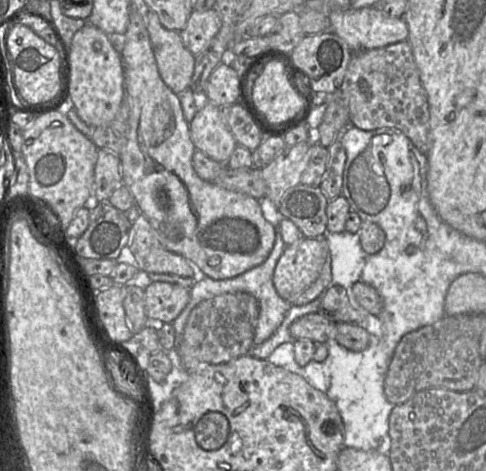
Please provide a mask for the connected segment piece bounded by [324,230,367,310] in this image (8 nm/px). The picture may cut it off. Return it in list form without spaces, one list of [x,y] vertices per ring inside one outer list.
[[[326,232],[324,235],[331,257],[332,284],[346,289],[349,302],[353,308],[363,309],[357,302],[352,285],[360,280],[367,254],[361,247],[358,233]]]

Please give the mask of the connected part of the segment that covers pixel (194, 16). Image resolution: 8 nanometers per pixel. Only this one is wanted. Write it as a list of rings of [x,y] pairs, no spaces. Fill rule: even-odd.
[[[215,8],[193,10],[186,26],[179,32],[183,44],[194,55],[204,50],[221,28],[221,19]]]

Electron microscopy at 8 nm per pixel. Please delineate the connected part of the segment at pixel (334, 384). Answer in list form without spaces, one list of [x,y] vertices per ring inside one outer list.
[[[372,313],[366,314],[363,321],[364,327],[370,334],[368,347],[361,352],[354,352],[340,345],[335,339],[329,339],[326,343],[328,356],[323,362],[316,362],[313,359],[305,366],[300,366],[294,357],[293,341],[279,345],[267,358],[271,363],[286,370],[302,376],[312,387],[326,394],[335,402],[341,415],[344,425],[344,447],[352,447],[359,450],[376,450],[378,453],[390,455],[391,440],[388,435],[389,416],[395,405],[390,403],[384,393],[384,379],[388,370],[391,357],[385,351],[385,341],[381,319]]]

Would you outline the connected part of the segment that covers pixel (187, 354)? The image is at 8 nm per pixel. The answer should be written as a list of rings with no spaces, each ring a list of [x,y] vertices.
[[[245,292],[225,293],[201,301],[190,312],[177,354],[189,372],[204,365],[222,364],[250,353],[259,315],[258,300]]]

